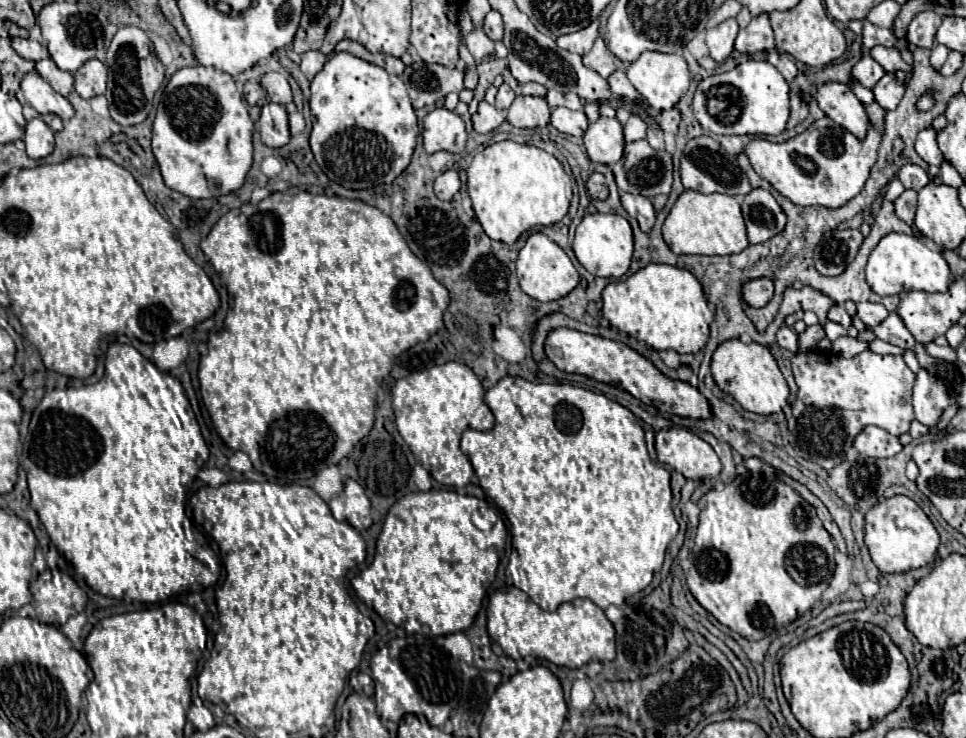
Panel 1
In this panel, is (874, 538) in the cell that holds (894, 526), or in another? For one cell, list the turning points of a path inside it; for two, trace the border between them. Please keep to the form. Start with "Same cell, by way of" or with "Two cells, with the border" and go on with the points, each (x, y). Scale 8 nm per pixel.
Same cell, by way of (888, 540)

